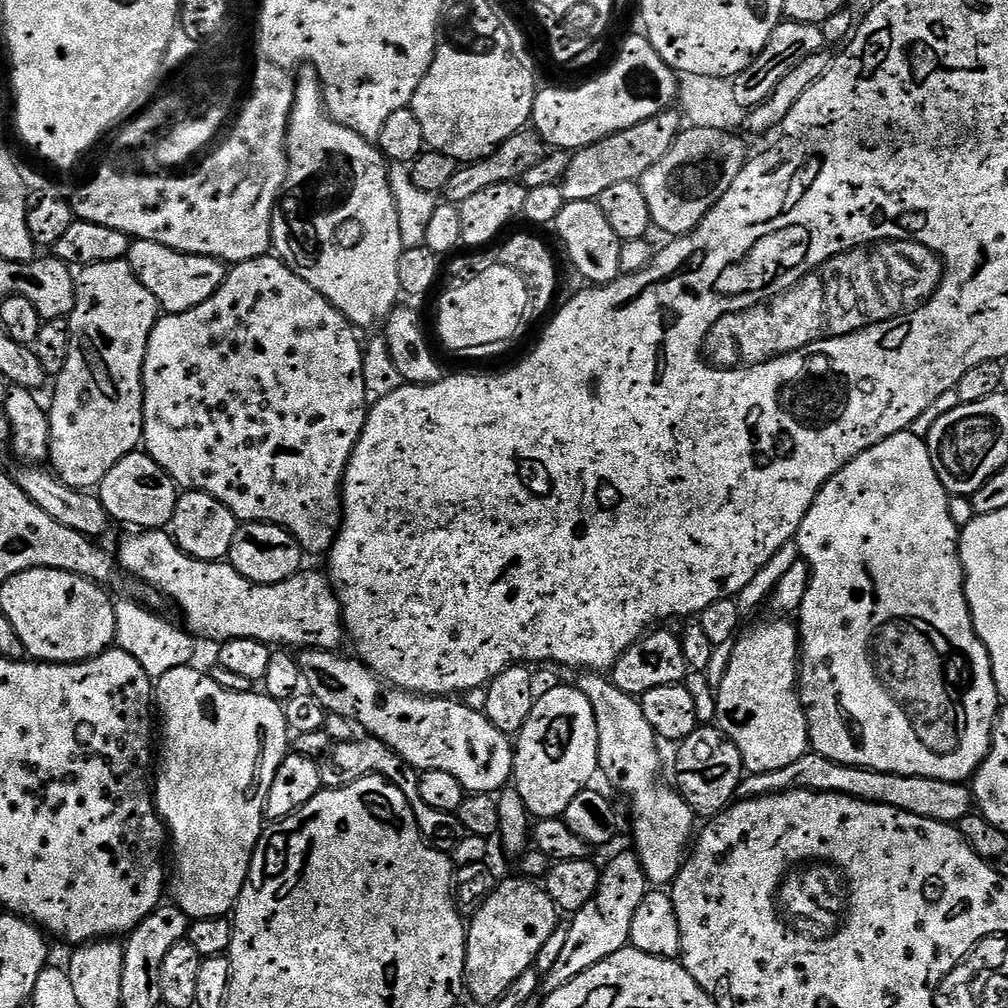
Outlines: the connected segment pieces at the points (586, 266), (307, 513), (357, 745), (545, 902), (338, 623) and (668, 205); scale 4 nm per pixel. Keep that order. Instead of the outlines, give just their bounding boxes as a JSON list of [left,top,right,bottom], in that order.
[[554,200,622,285],[142,255,370,557],[319,739,469,854],[464,878,558,1006],[118,530,346,650],[638,127,750,237]]

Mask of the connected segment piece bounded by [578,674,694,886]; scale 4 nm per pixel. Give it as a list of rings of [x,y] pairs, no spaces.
[[[607,675],[581,676],[584,677],[578,681],[578,687],[582,694],[586,694],[586,698],[590,698],[598,726],[599,771],[603,775],[605,772],[632,799],[632,832],[636,835],[634,852],[640,857],[649,885],[671,885],[686,863],[686,849],[693,839],[692,807],[675,787],[667,788],[660,777],[661,745],[650,722],[646,722],[642,714],[639,699],[618,690],[618,686],[614,686]]]

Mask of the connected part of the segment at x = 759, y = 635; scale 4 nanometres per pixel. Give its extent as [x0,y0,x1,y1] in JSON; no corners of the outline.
[715,619,810,773]

